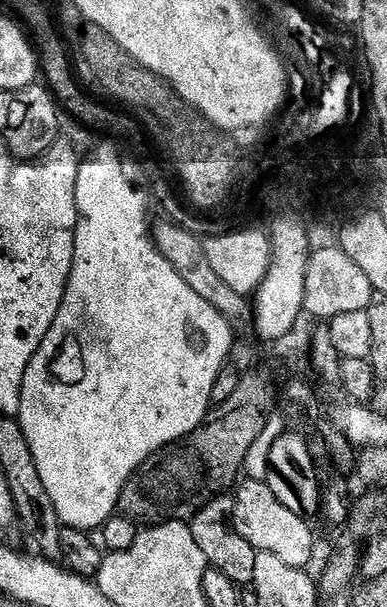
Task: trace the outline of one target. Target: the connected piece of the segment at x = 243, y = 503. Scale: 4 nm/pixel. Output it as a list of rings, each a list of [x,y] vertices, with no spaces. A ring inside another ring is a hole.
[[[250,480],[243,486],[237,487],[236,492],[233,494],[233,499],[234,529],[244,539],[248,539],[250,546],[258,550],[259,553],[277,555],[281,561],[288,563],[288,567],[306,569],[309,566],[309,561],[314,557],[314,533],[310,530],[311,522],[307,518],[288,511],[288,507],[284,507],[284,503],[280,503],[280,499],[276,499],[276,495],[272,495],[272,491],[265,481]]]

